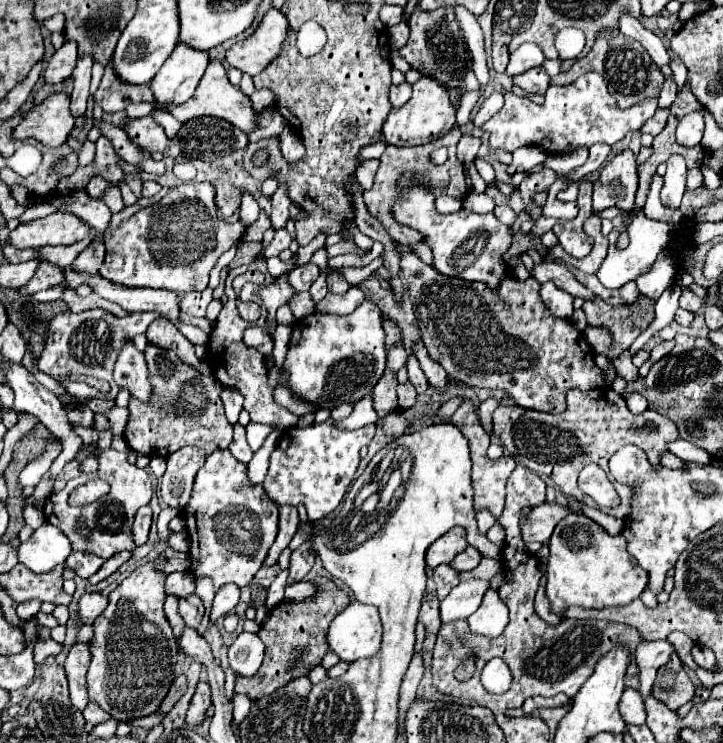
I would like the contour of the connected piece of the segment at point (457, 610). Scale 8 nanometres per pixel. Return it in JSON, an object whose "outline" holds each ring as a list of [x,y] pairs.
{"outline":[[[467,579],[459,583],[441,601],[441,621],[449,623],[475,613],[487,589],[489,589],[489,581],[483,581],[483,579]]]}

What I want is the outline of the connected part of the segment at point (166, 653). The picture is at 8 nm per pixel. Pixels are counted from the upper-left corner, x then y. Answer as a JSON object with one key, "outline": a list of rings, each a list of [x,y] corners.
{"outline":[[[153,563],[137,567],[111,595],[107,609],[95,619],[95,637],[91,641],[91,665],[87,673],[89,699],[97,703],[117,721],[131,721],[137,717],[151,715],[159,709],[161,699],[171,687],[173,669],[177,663],[175,635],[163,613],[165,603],[165,577],[153,569]]]}

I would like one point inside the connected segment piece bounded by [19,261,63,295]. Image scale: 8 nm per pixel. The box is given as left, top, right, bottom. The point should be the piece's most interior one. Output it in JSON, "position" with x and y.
{"position":[48,275]}

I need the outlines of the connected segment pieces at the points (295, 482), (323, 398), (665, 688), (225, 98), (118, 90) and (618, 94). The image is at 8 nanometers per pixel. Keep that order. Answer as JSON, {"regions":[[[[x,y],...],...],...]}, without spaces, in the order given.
{"regions":[[[[333,419],[323,423],[313,423],[305,429],[293,427],[283,431],[275,451],[269,459],[269,471],[263,481],[265,495],[277,505],[293,505],[303,503],[307,507],[309,521],[315,523],[327,515],[331,515],[353,481],[353,475],[359,465],[359,449],[369,445],[375,435],[375,423],[365,425],[357,431],[341,431],[335,427]]],[[[365,299],[349,315],[327,315],[315,311],[295,321],[285,371],[289,373],[287,389],[319,409],[333,409],[341,403],[361,401],[385,371],[381,309]]],[[[673,653],[667,665],[663,665],[657,671],[657,679],[653,685],[653,697],[657,697],[669,709],[677,711],[681,705],[693,699],[693,695],[695,695],[695,687],[689,681],[689,675],[685,673],[685,667],[681,665],[679,657]]],[[[211,59],[211,61],[209,61],[209,65],[207,65],[207,69],[205,69],[205,75],[201,77],[195,95],[193,95],[187,103],[167,105],[164,108],[169,111],[175,119],[179,119],[179,121],[183,121],[183,123],[189,121],[189,119],[207,115],[207,117],[219,117],[219,119],[225,119],[225,121],[233,123],[235,127],[239,127],[239,129],[245,131],[245,133],[249,133],[249,131],[255,129],[255,119],[257,119],[257,115],[255,115],[253,109],[251,109],[251,101],[249,101],[249,97],[243,95],[239,87],[231,85],[231,81],[227,79],[227,73],[225,73],[223,63],[217,61],[217,59]]],[[[111,63],[105,67],[105,75],[101,79],[101,85],[99,85],[97,93],[93,95],[93,101],[105,113],[123,111],[129,103],[149,102],[153,103],[154,106],[157,105],[149,84],[127,85],[123,81],[117,81]]],[[[621,31],[601,33],[597,37],[593,49],[587,53],[587,57],[575,61],[575,65],[569,71],[553,77],[551,85],[569,85],[577,77],[585,75],[587,71],[597,71],[605,77],[605,81],[609,83],[607,89],[615,97],[615,101],[621,109],[633,107],[633,105],[637,105],[637,103],[641,103],[643,99],[649,99],[649,97],[659,97],[659,91],[663,87],[663,73],[649,59],[649,53],[645,51],[645,47],[639,41],[633,41],[633,39],[625,37]]]]}

